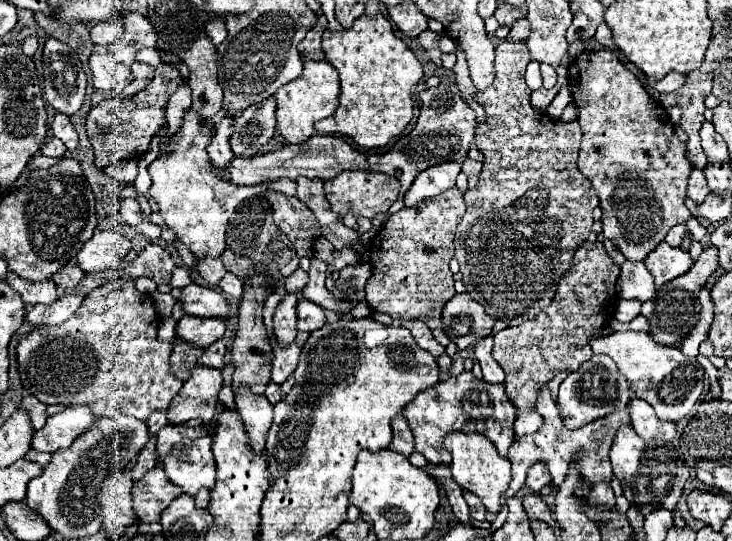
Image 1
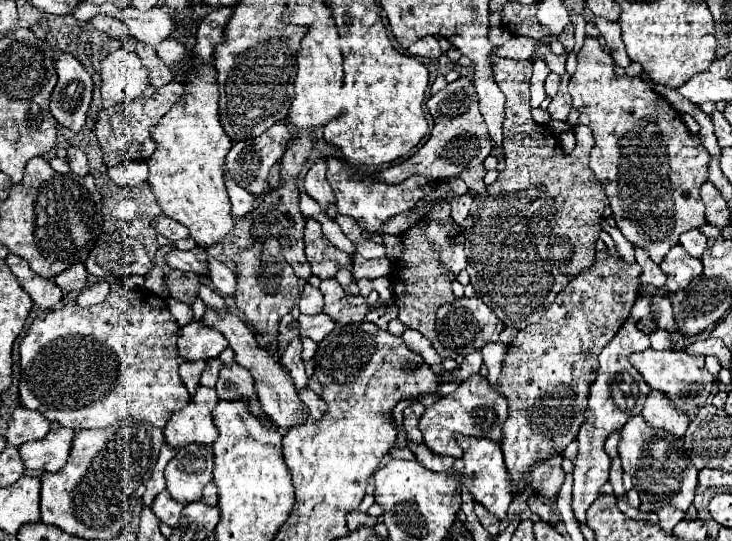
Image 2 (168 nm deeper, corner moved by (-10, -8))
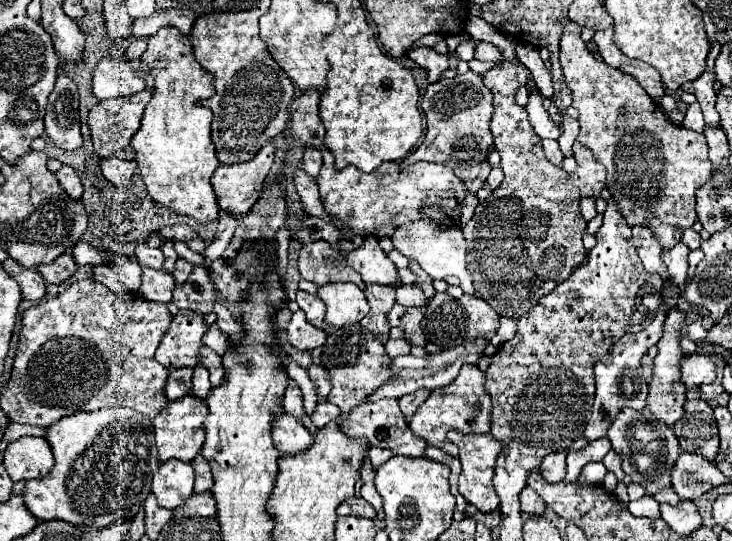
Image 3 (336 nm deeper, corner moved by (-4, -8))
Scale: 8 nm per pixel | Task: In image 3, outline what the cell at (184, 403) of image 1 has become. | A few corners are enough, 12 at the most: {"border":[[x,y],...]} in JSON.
{"border":[[188,394],[154,420],[158,460],[194,460],[208,406]]}

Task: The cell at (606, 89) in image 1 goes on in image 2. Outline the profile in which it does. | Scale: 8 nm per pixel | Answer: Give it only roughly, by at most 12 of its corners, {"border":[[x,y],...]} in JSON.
{"border":[[596,38],[568,92],[620,232],[700,228],[708,150]]}

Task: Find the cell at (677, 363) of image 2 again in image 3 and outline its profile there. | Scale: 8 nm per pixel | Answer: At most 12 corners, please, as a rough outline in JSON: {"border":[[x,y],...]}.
{"border":[[704,354],[680,360],[680,382],[690,390],[716,378]]}

